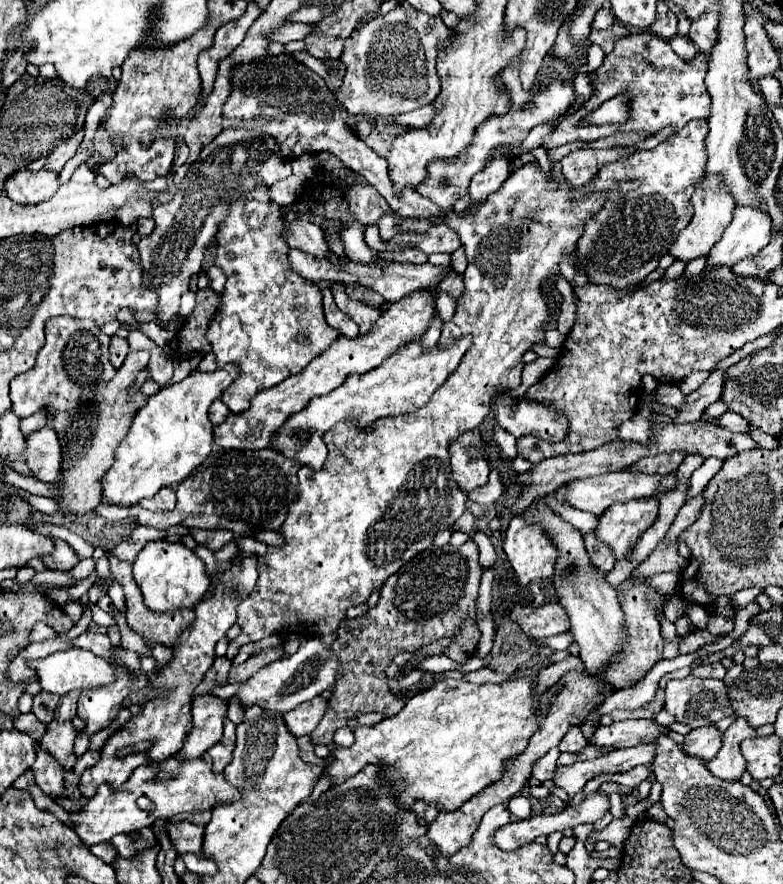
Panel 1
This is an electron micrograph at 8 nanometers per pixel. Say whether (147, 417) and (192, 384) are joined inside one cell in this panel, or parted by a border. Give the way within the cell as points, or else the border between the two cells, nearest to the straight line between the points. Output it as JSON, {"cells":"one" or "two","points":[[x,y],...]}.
{"cells":"one","points":[[145,416]]}

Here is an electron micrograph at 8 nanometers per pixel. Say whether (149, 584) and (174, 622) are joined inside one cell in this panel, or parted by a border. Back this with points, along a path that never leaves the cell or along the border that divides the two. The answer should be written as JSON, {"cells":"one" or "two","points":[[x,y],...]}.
{"cells":"two","points":[[132,564],[132,574],[135,578],[135,583],[137,583],[141,590],[143,603],[151,611],[163,614],[179,611],[179,609],[192,608]]}

